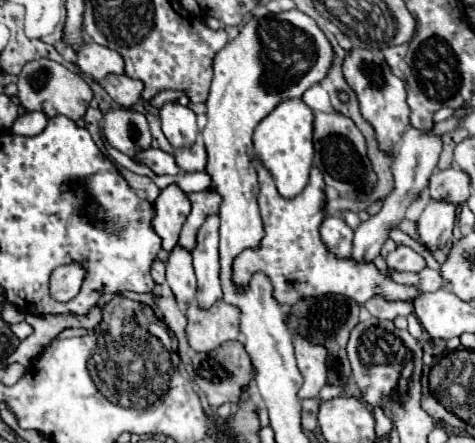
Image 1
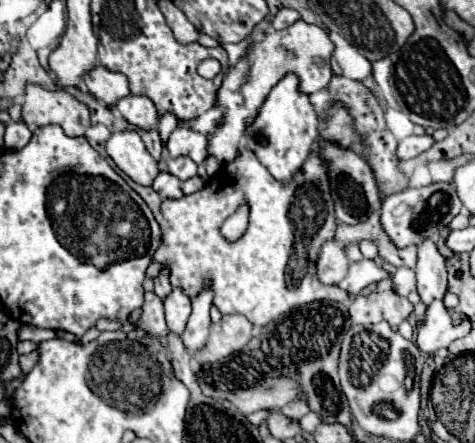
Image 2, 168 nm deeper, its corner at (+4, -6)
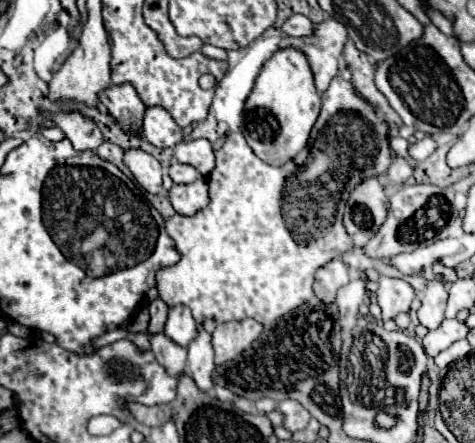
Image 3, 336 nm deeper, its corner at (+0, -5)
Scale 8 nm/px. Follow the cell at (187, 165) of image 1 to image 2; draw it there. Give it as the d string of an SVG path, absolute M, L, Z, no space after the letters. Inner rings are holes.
M180 156L168 162L168 172L172 172L176 178L180 178L182 182L196 176L196 164L188 158L188 156Z

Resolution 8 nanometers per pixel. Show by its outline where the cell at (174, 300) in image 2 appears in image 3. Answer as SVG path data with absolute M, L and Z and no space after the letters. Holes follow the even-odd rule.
M176 305L170 309L164 333L182 347L186 347L196 337L196 321L192 319L192 313L186 305Z

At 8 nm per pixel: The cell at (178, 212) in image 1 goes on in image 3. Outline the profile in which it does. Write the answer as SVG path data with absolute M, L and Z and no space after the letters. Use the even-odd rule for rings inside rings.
M156 297L150 303L150 333L162 331L164 323L166 323L166 317L168 317L168 305L160 297Z

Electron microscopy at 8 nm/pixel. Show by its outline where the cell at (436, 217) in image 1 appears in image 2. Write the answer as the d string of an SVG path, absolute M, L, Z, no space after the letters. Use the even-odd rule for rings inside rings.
M426 240L418 246L418 264L416 264L416 278L418 278L418 294L420 300L428 306L432 300L442 300L448 290L446 280L446 264L442 254L438 252L432 240Z

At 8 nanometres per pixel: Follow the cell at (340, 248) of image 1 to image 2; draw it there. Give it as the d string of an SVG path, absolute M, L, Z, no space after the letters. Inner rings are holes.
M328 240L322 246L320 258L318 258L318 280L322 284L338 284L348 274L348 258L344 254L342 244L336 240Z

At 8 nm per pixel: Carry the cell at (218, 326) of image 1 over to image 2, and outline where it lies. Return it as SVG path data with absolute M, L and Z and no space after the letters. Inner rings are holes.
M226 314L220 322L210 326L208 344L194 354L201 365L220 364L232 354L240 352L252 338L252 324L240 314Z

